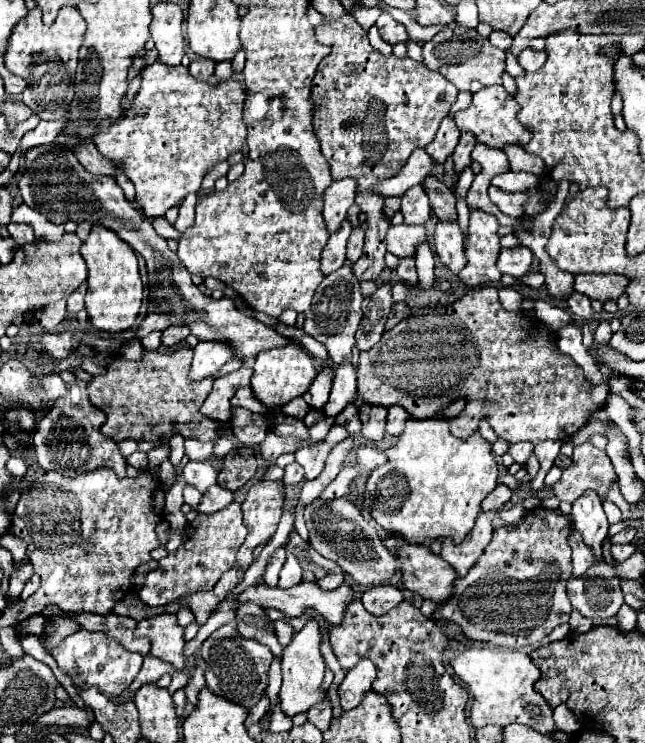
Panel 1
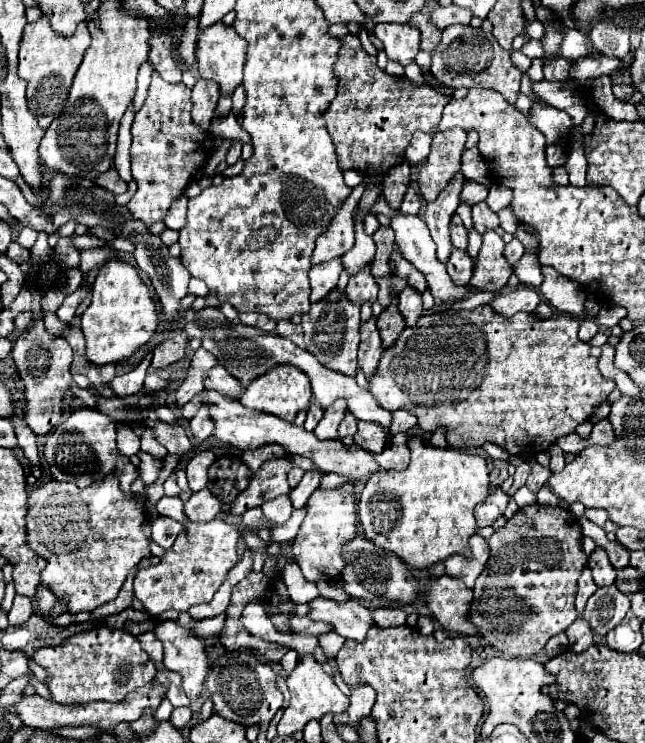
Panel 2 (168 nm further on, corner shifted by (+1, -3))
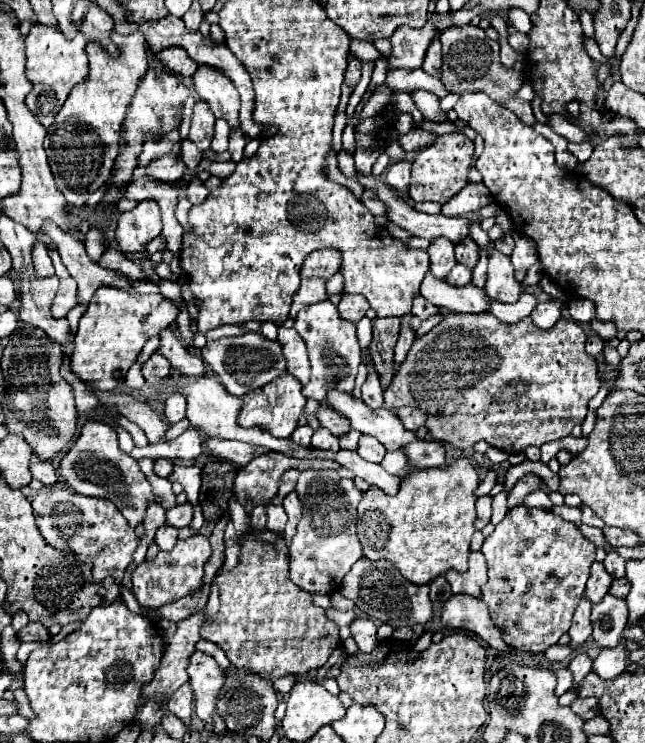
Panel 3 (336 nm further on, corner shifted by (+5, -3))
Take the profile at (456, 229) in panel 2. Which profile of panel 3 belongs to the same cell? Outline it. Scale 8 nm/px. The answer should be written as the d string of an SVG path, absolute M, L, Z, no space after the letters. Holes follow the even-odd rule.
M466 237L462 243L456 245L456 261L462 263L462 265L466 265L468 269L476 267L478 257L480 257L478 253L480 253L480 249L478 249L478 245L470 237Z

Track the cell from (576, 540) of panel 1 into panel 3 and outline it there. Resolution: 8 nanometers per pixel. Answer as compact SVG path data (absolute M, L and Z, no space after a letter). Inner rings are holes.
M582 597L578 609L576 609L576 615L574 615L574 621L572 621L572 627L568 631L570 635L570 647L572 649L578 649L580 645L584 645L588 641L588 637L592 635L592 621L590 621L590 601L586 597Z

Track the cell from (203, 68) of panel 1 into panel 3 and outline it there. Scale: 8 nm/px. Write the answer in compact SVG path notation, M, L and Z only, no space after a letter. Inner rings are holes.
M198 101L194 105L190 141L194 141L202 153L210 149L210 141L214 137L214 123L216 123L216 117L210 113L210 109L206 109L206 103Z

